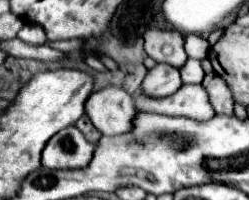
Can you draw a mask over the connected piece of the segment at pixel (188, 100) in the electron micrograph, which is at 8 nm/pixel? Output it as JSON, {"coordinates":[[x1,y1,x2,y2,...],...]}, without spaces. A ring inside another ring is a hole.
{"coordinates":[[201,84,181,85,179,91,161,99,153,99,137,93,135,103,137,109,147,113,169,115,169,117,193,117,195,121,209,121,209,117,215,115,209,95]]}

